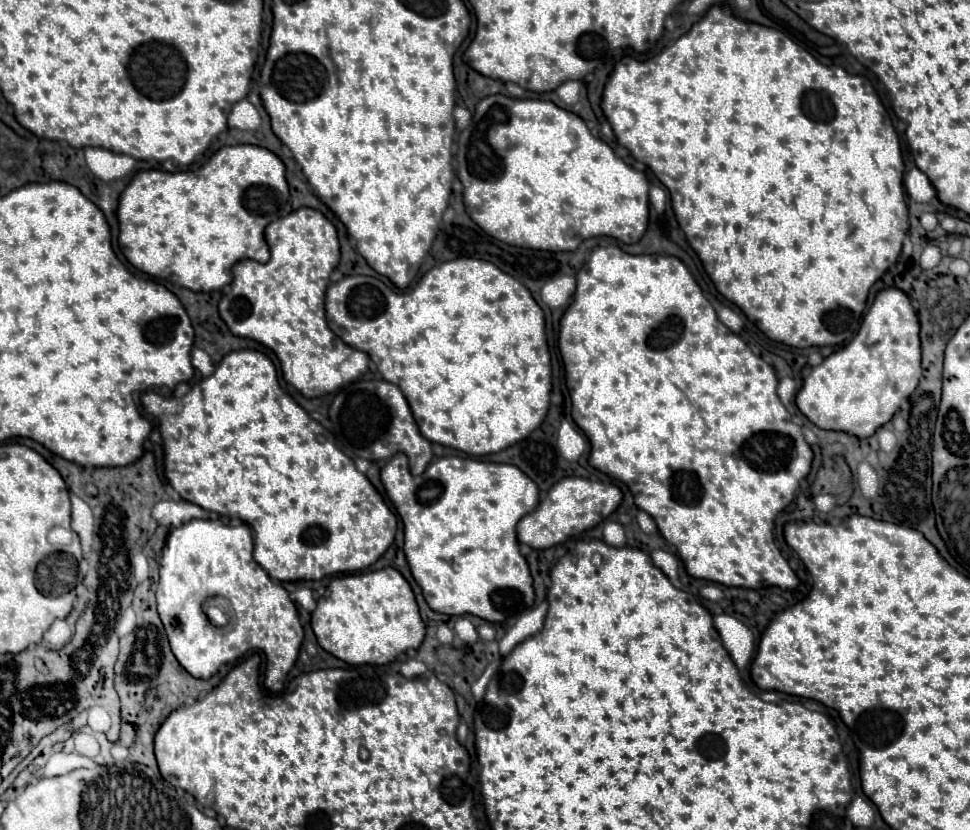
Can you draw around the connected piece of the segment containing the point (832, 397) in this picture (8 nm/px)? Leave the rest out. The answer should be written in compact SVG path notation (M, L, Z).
M883 289L877 293L873 305L863 317L859 333L853 337L845 351L829 355L817 365L805 379L801 391L795 397L799 411L817 427L829 431L843 431L859 439L871 437L881 425L885 425L899 409L901 401L907 399L921 377L921 347L919 347L919 319L911 307L911 299L899 289Z

